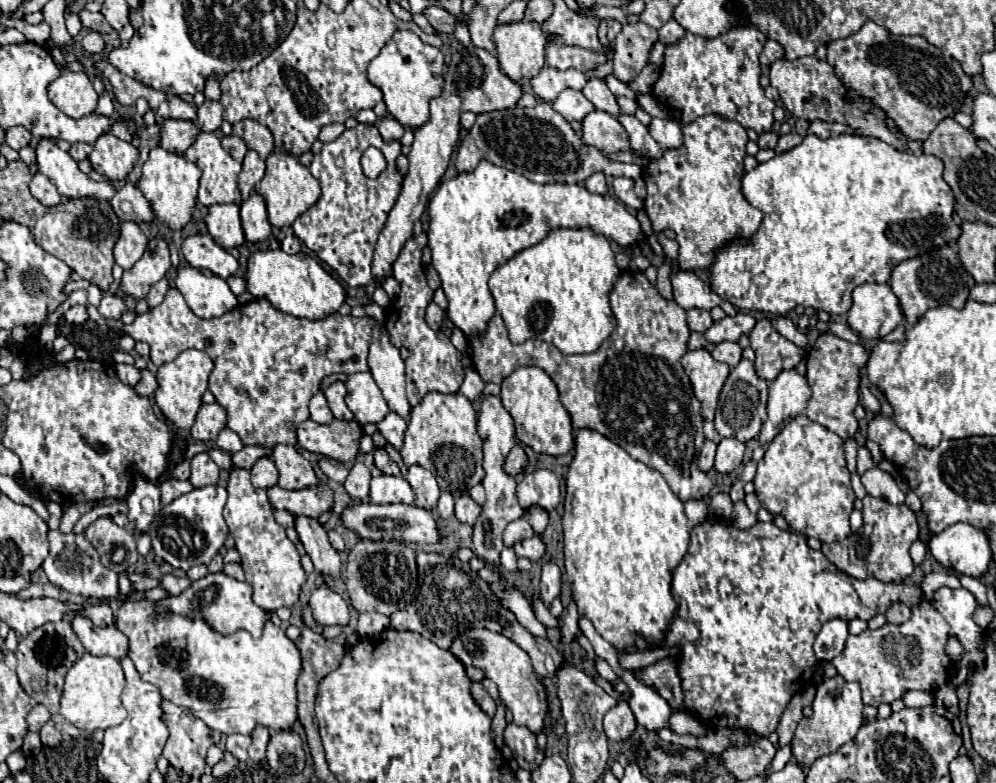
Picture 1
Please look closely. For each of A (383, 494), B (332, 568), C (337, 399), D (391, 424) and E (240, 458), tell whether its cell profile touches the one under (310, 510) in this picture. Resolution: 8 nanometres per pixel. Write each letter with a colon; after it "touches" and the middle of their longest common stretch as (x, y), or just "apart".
A: apart
B: touches (306, 516)
C: apart
D: apart
E: apart

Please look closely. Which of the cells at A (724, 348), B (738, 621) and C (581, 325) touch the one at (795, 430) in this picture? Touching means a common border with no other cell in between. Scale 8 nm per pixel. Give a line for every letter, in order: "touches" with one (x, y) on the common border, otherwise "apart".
A: apart
B: touches (798, 533)
C: apart

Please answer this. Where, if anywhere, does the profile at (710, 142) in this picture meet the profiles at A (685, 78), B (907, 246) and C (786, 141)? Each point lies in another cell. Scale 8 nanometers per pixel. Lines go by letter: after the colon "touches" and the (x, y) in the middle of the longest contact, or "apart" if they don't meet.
A: touches (721, 116)
B: touches (740, 236)
C: apart

